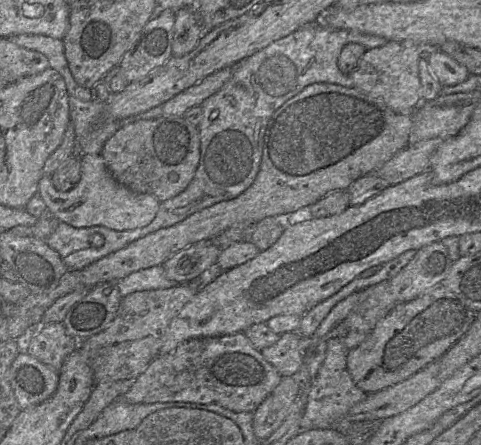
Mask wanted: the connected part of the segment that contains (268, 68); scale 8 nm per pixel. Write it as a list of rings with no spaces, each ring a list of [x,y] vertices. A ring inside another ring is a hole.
[[[317,22],[305,25],[244,58],[233,65],[232,75],[223,87],[201,104],[204,112],[198,125],[201,158],[193,179],[181,193],[160,201],[151,223],[133,230],[114,230],[104,226],[77,228],[58,222],[54,232],[45,240],[46,244],[60,255],[69,270],[80,270],[148,234],[181,222],[197,211],[240,195],[253,184],[259,173],[265,132],[275,111],[313,83],[330,82],[355,87],[352,73],[342,68],[346,45],[359,43],[376,48],[388,42],[380,36],[333,29]],[[94,233],[104,238],[99,248],[89,247],[89,238]]]

